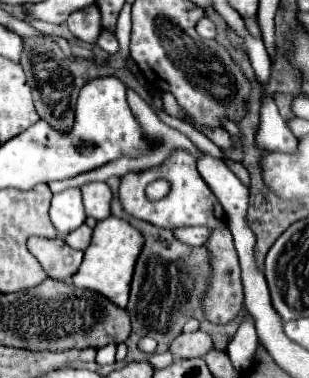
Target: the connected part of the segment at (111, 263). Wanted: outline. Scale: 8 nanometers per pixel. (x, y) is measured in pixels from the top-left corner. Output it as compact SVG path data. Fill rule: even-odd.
M107 217L95 225L81 267L69 281L79 289L97 291L109 301L113 301L115 305L125 307L129 297L129 285L131 285L131 269L135 267L135 255L139 255L141 245L143 245L143 235L135 227L131 227L125 219Z

